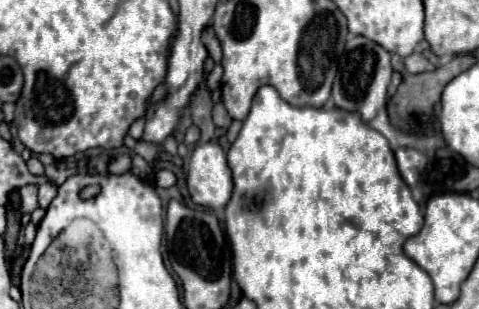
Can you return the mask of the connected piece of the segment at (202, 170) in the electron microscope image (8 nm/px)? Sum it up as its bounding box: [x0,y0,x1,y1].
[188,143,232,209]

